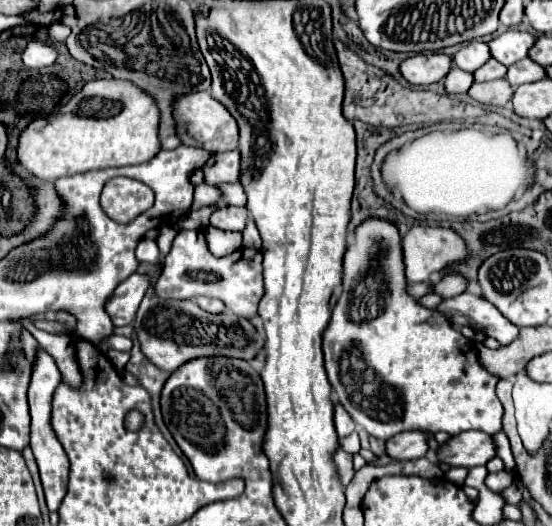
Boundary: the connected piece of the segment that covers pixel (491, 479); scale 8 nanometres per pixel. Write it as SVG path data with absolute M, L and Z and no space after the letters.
M507 471L489 473L489 475L487 475L487 479L485 479L485 485L487 485L491 491L495 491L495 493L499 493L499 491L507 489L511 483L513 483L513 475L511 475L511 473L507 473Z

